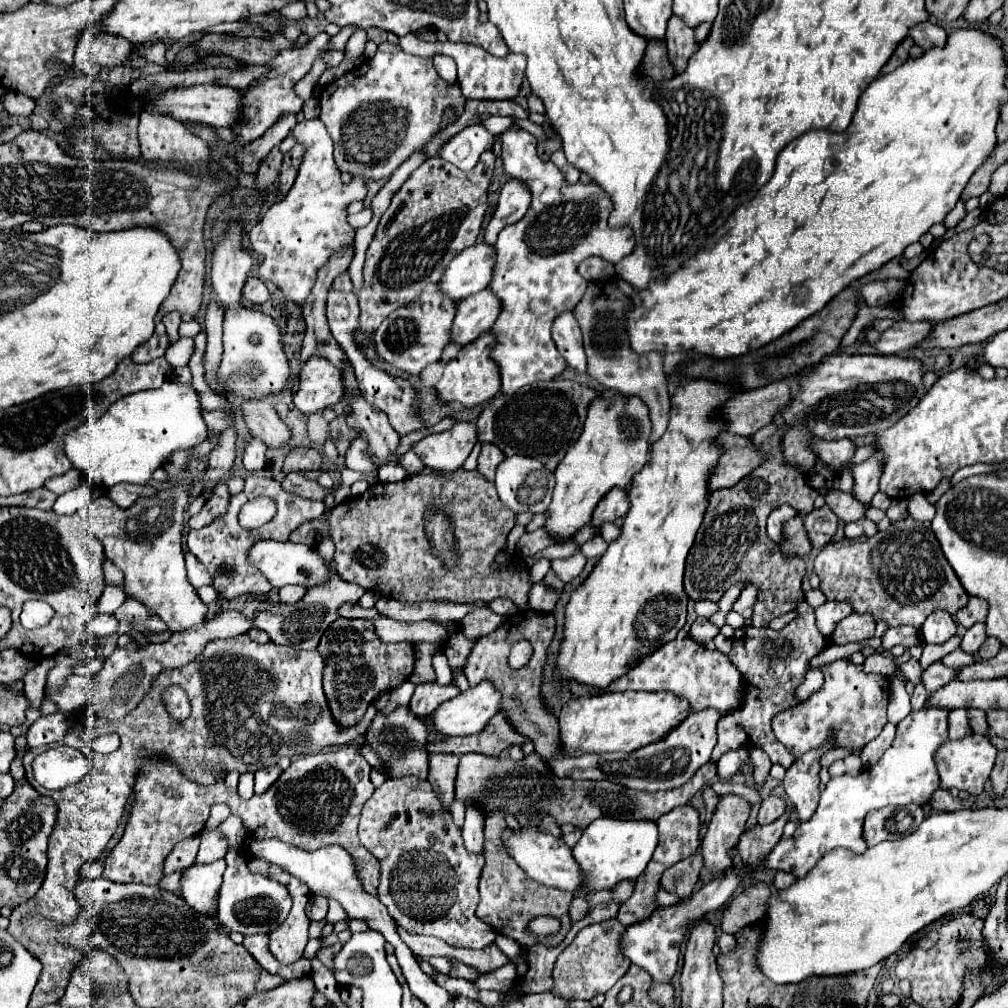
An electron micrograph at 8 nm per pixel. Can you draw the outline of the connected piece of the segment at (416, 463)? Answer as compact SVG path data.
M409 450L402 456L400 464L409 474L418 474L424 467L424 463L413 450Z

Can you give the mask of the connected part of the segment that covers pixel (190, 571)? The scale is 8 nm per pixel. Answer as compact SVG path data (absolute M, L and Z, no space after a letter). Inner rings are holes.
M185 551L185 559L187 559L187 577L189 577L189 583L199 589L203 585L211 585L211 575L207 573L207 569L203 569L203 565L189 553Z

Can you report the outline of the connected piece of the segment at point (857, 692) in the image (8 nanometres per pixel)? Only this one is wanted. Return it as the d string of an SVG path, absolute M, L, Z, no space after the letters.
M847 659L833 661L821 671L825 673L825 685L801 705L779 713L773 721L773 731L777 739L787 745L787 749L795 757L801 757L803 753L819 747L829 735L835 737L839 747L859 751L869 741L873 741L887 723L887 677L867 675L863 673L861 665L853 665Z

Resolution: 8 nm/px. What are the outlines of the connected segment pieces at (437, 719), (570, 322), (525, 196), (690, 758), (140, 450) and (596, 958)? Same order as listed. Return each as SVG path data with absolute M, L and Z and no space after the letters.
M481 681L477 687L439 705L439 709L427 717L427 723L443 737L471 735L485 727L485 723L499 711L499 705L499 691L489 681Z
M567 311L555 317L551 333L553 333L553 341L559 353L567 359L567 363L579 373L585 373L587 361L585 361L585 351L583 351L583 337L581 337L581 329L575 321L573 311Z
M521 181L505 183L501 193L499 193L497 209L495 209L491 221L485 229L485 243L495 245L499 231L505 225L511 225L511 223L523 219L529 205L531 205L531 193L529 193L525 183L521 183Z
M705 709L701 713L691 713L679 727L675 727L663 739L641 747L631 753L587 753L587 757L555 757L547 759L547 767L557 777L571 777L571 779L607 779L621 783L629 789L637 791L667 791L685 785L701 765L711 759L711 751L717 743L715 725L721 719L717 709Z
M165 381L159 389L131 393L97 421L85 421L63 437L63 451L85 481L97 487L113 487L117 483L145 485L153 471L177 449L187 449L207 439L207 427L201 417L199 397L191 385Z
M609 919L601 925L589 925L581 929L573 943L559 955L555 963L553 991L565 999L593 999L599 993L607 993L627 973L631 965L631 961L627 961L621 951L623 929L625 925L621 925L617 919Z

